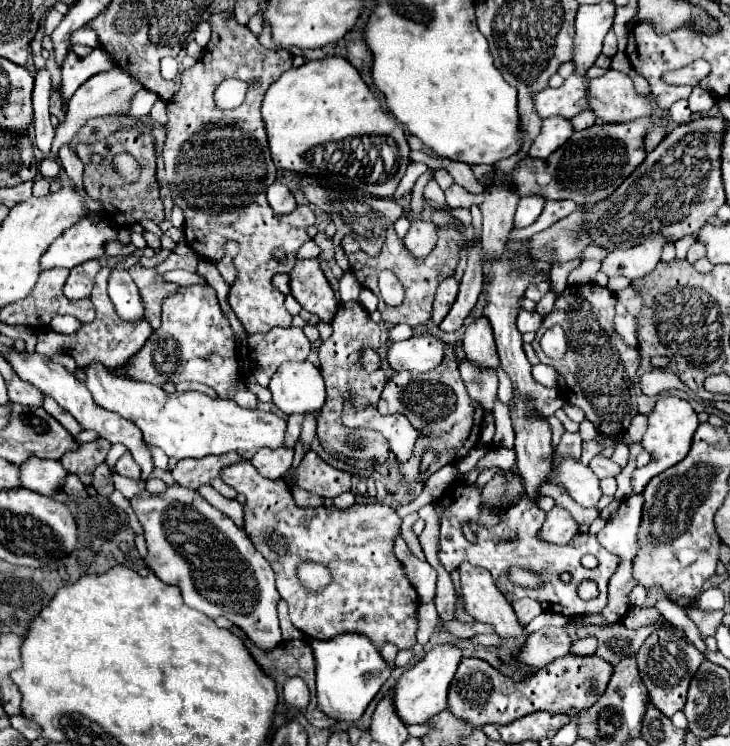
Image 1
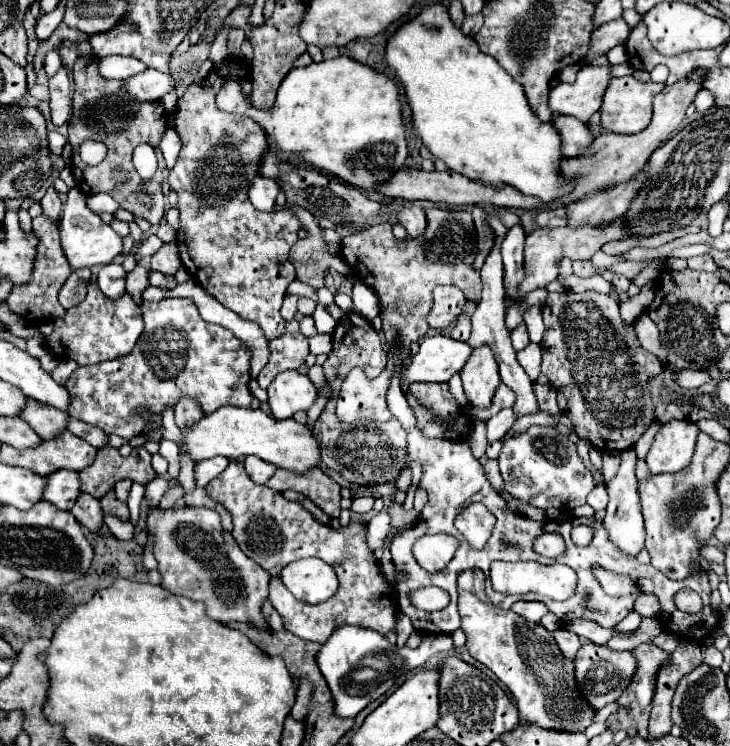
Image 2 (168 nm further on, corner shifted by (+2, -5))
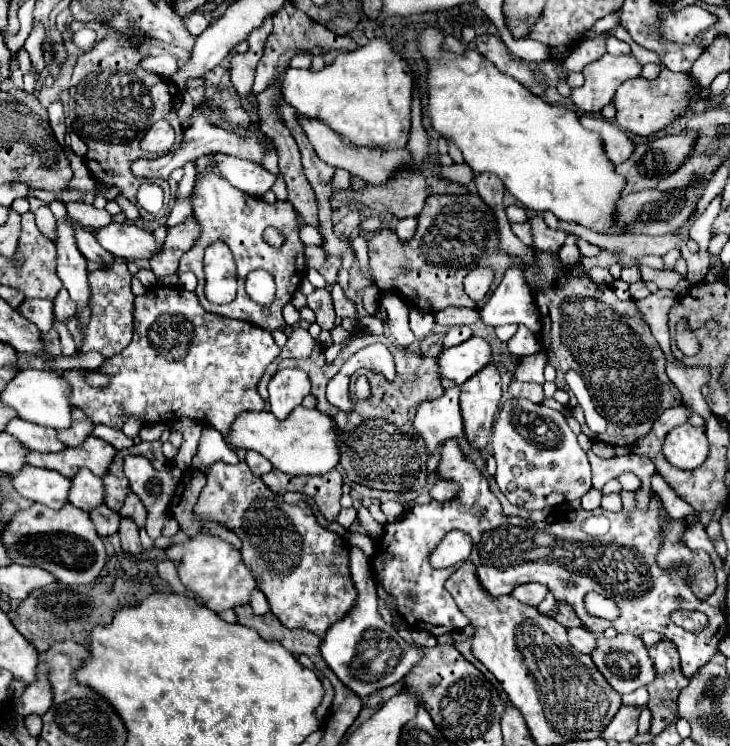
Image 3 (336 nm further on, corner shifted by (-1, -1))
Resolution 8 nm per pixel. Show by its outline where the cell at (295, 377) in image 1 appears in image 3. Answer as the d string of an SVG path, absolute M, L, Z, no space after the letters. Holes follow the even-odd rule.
M281 369L269 381L271 413L283 421L311 393L309 377L303 369Z

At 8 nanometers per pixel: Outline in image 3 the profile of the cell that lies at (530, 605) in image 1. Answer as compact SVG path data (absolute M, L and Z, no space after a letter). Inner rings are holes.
M525 583L525 585L519 585L513 589L511 593L515 599L519 599L521 603L525 605L531 605L531 607L537 607L545 595L547 595L547 587L541 585L541 583Z

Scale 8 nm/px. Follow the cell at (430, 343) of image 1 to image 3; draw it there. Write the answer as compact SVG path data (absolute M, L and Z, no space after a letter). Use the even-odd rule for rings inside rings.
M471 337L457 347L441 349L437 361L439 373L461 385L469 377L479 373L483 367L493 363L493 349L487 339Z

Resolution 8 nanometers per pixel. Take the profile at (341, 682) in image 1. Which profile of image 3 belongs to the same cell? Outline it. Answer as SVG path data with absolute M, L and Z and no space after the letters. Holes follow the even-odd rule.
M359 547L349 549L349 569L357 589L357 601L351 607L351 613L347 613L339 623L331 625L321 643L321 655L331 671L343 681L343 685L347 685L359 697L369 697L371 693L401 681L419 661L421 649L405 643L397 629L385 623L379 615L375 581L369 571L369 557Z

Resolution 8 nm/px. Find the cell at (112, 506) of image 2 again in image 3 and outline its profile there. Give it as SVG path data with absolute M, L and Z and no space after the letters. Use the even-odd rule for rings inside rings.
M123 519L121 527L119 527L119 539L121 539L121 547L127 555L131 557L141 557L143 547L139 543L139 531L137 525L131 519Z

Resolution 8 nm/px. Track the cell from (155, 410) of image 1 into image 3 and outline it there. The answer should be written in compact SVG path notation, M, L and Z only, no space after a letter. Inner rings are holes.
M301 405L285 421L275 419L267 411L241 413L225 441L231 447L253 449L261 453L273 463L273 467L289 475L323 475L339 463L337 425L333 417L317 409L305 409Z

